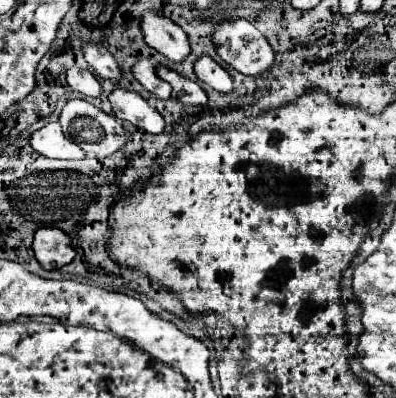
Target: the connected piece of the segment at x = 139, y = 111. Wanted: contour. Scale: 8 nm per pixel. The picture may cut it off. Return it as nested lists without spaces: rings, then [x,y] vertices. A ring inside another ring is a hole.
[[[115,88],[109,94],[109,102],[111,102],[113,114],[119,120],[131,122],[133,126],[137,126],[139,130],[145,130],[149,134],[163,132],[163,128],[165,128],[163,116],[153,106],[149,106],[147,100],[141,98],[137,92]]]

